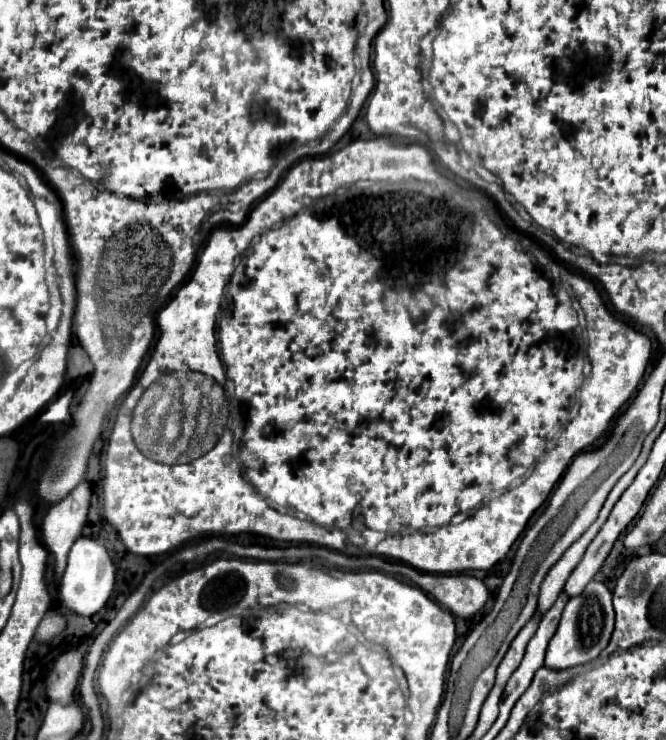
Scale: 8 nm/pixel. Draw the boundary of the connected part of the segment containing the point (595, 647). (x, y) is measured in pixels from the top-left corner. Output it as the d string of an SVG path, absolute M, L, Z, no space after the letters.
M590 582L580 596L568 600L568 604L562 612L560 626L558 626L554 638L550 640L544 666L550 670L566 670L566 668L574 668L574 666L592 662L608 646L612 630L614 630L612 592L602 582Z

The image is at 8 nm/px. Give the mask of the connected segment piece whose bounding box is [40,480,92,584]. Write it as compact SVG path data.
M84 480L68 498L64 498L60 504L54 504L42 520L40 536L46 550L54 556L56 584L62 580L70 546L76 542L76 538L80 538L90 506L90 494L90 484Z

